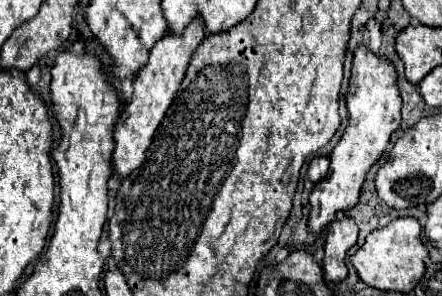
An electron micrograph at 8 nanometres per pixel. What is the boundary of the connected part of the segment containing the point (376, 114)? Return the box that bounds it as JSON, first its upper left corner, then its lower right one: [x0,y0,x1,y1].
[308,47,402,237]

